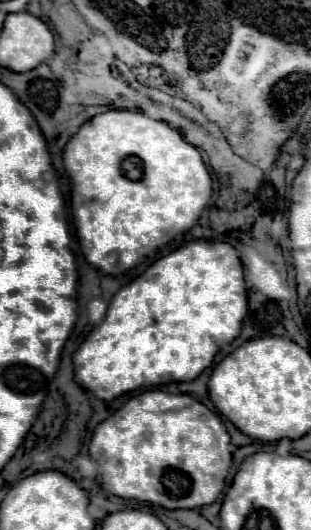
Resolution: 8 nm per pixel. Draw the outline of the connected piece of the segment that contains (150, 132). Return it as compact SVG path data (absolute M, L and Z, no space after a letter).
M112 109L112 111L100 113L100 115L92 117L90 121L86 121L86 123L80 127L80 131L78 131L78 133L66 143L66 147L64 147L64 167L66 167L66 171L68 171L70 179L72 179L72 183L74 183L74 195L76 195L76 199L72 199L72 217L74 217L76 235L78 235L78 241L80 241L82 255L84 255L84 259L86 259L90 265L94 265L94 267L100 269L102 273L114 275L114 277L120 275L120 273L124 273L124 271L128 271L128 269L132 269L132 267L138 265L144 257L148 257L152 251L156 251L156 249L168 245L168 243L174 241L178 235L190 231L190 229L196 225L200 213L204 211L204 207L208 205L210 195L212 195L212 179L210 179L210 173L208 173L208 169L206 169L206 165L204 165L204 161L202 161L198 149L192 147L192 145L188 145L188 143L182 139L182 135L180 135L176 129L168 127L164 121L150 119L150 117L146 117L144 113L140 113L140 111L118 111L118 109Z

